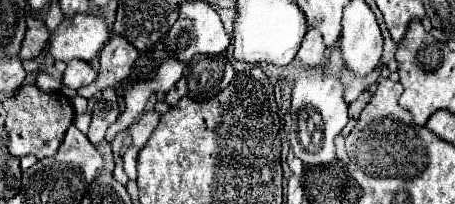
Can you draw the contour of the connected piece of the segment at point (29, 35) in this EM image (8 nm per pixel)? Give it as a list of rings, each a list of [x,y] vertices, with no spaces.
[[[29,16],[27,18],[27,32],[25,32],[25,38],[23,38],[23,44],[21,44],[21,50],[19,50],[19,58],[31,60],[31,58],[39,56],[39,52],[47,44],[47,40],[49,40],[47,26],[41,20]]]

